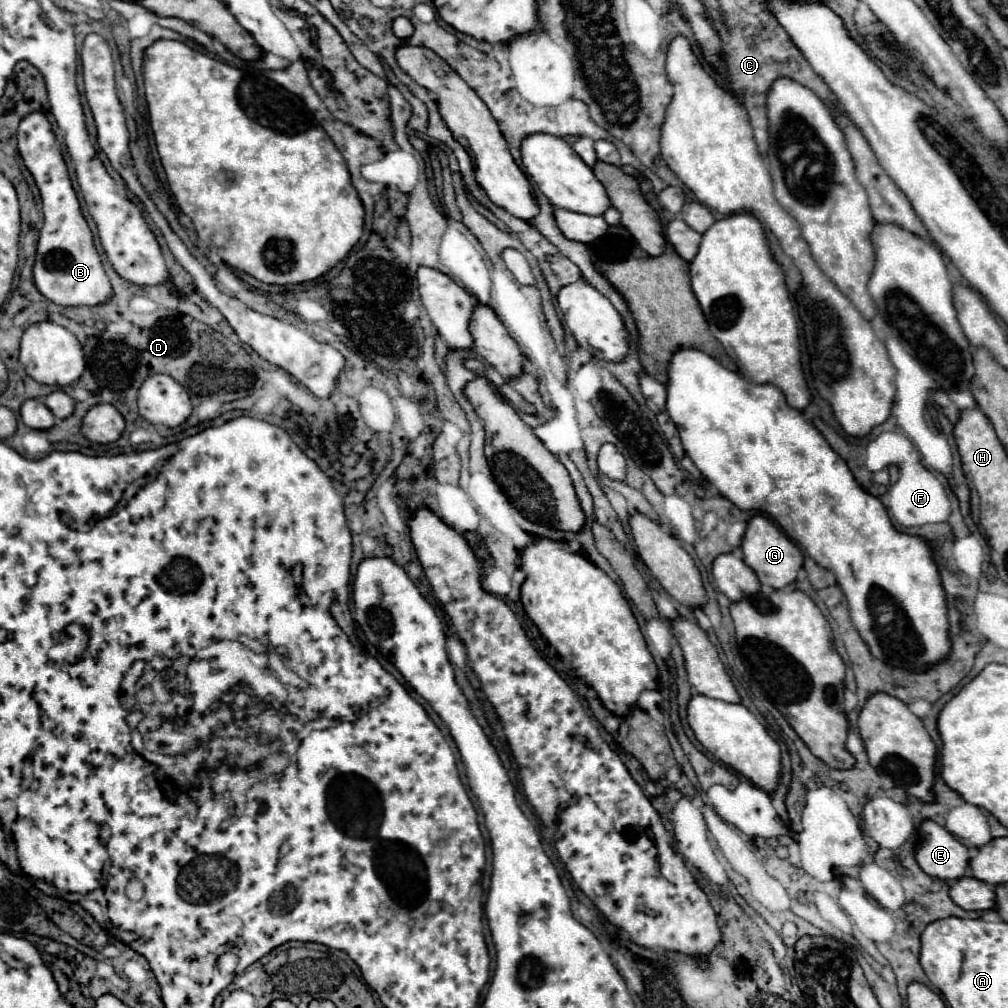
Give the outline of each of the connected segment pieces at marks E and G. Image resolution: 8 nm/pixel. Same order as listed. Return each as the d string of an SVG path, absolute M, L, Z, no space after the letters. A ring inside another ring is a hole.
M924 821L920 827L924 841L916 851L916 861L924 873L942 881L958 881L968 869L968 847L934 821Z
M756 515L748 523L746 535L742 539L742 553L744 553L744 563L754 569L760 583L768 585L768 587L774 587L774 589L782 589L782 587L794 583L796 575L798 575L798 571L804 563L804 555L794 545L794 541L790 541L776 525L772 525L762 515Z

